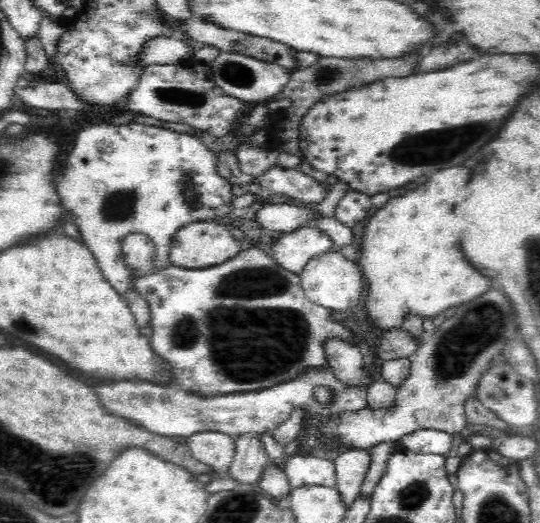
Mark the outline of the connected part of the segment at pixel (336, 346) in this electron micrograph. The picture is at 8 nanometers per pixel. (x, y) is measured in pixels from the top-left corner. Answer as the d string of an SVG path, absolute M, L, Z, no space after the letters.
M332 337L326 341L325 349L327 365L340 382L354 386L372 383L370 376L364 372L364 359L357 345Z

